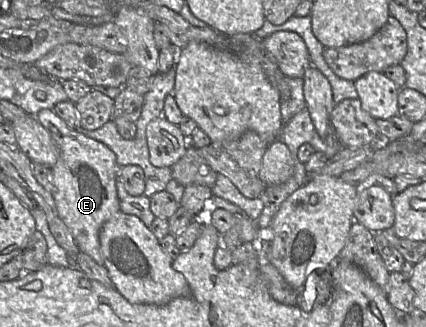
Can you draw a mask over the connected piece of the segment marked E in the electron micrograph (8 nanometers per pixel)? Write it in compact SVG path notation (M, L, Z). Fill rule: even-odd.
M43 109L35 118L50 133L59 150L58 160L50 168L54 185L52 196L58 215L72 233L80 251L103 265L99 233L103 225L120 211L116 187L120 167L116 155L80 130L70 129L53 110Z

